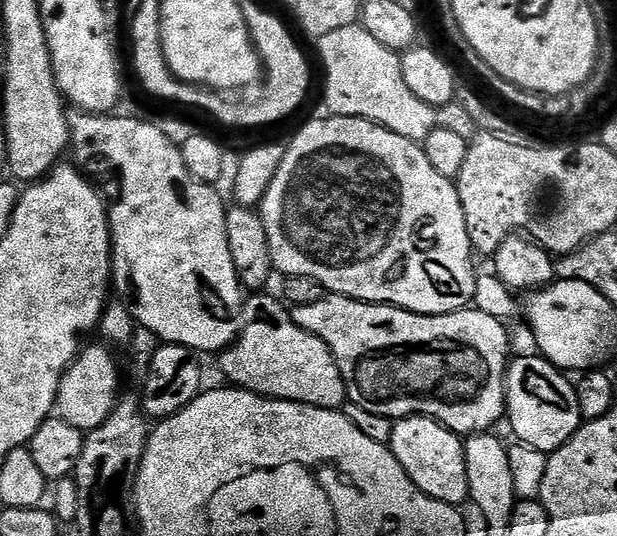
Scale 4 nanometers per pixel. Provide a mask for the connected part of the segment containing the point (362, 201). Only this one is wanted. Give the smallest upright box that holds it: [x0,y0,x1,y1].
[261,115,513,320]

